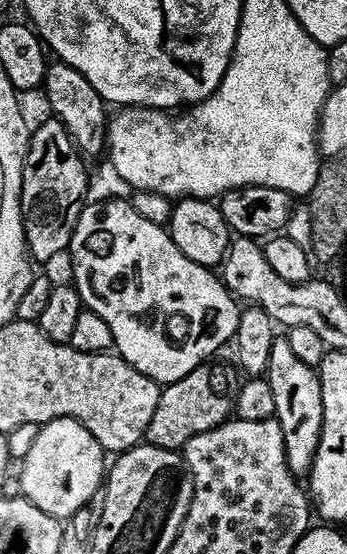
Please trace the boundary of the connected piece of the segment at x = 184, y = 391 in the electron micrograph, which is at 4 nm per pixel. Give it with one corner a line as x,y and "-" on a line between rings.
215,363
198,364
185,374
185,378
177,378
177,382
162,389
153,418
149,419
146,443
179,450
193,434
205,434
205,430
213,430
213,426
229,419
233,412
233,384
231,388
231,376
226,366

